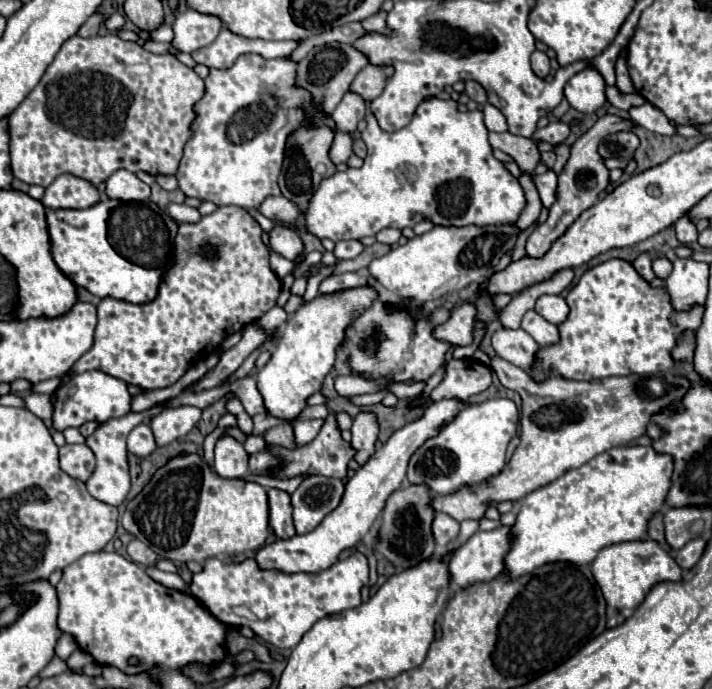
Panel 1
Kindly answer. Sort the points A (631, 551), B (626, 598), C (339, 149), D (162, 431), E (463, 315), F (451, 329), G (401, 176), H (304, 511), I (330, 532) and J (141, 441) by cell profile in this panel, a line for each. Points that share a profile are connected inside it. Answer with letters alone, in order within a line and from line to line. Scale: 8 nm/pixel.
A B
C
D
E F
G
H
I
J

